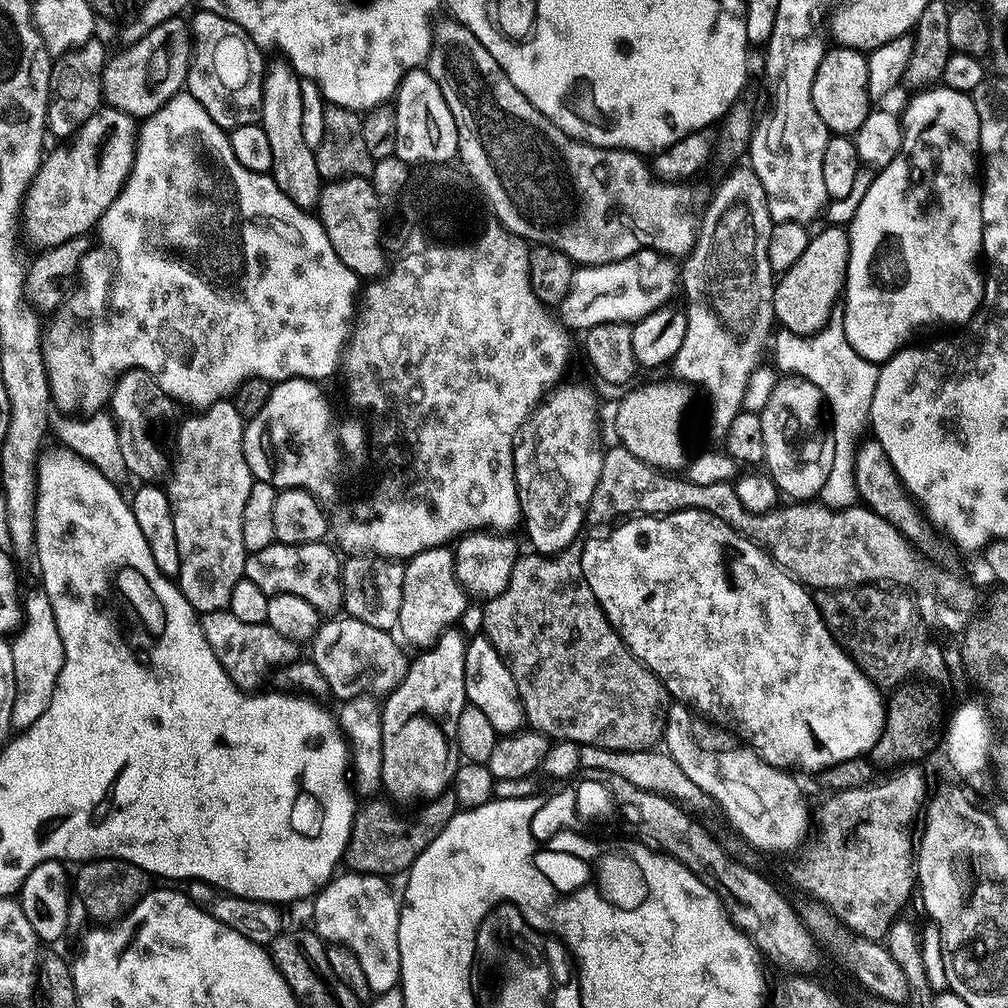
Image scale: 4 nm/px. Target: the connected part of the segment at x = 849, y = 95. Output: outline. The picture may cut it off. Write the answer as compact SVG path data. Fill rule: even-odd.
M841 46L827 49L814 74L814 110L826 122L829 133L852 136L866 122L870 111L867 86L868 57L863 51Z

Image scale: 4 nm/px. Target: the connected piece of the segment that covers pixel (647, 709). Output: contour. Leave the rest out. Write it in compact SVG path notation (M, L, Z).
M577 542L566 546L561 552L555 554L531 554L521 555L516 561L514 570L510 574L510 582L506 582L506 590L495 596L493 600L483 605L483 635L498 650L502 662L510 670L514 682L518 686L520 701L524 707L524 719L535 731L547 736L549 741L568 741L576 745L593 744L598 747L606 747L612 751L646 751L655 749L664 738L664 724L668 721L668 706L670 697L664 688L664 683L655 676L650 669L644 667L637 660L635 654L624 644L620 633L612 627L612 623L606 618L606 614L600 609L600 603L594 598L594 594L584 583L582 574L582 550L583 543Z

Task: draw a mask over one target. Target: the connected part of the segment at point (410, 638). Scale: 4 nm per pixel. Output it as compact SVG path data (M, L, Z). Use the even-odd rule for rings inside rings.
M448 546L431 548L409 556L403 565L402 606L398 610L396 628L405 645L413 644L416 650L431 648L443 632L449 631L459 621L470 604L464 588L456 580L453 555L453 549Z

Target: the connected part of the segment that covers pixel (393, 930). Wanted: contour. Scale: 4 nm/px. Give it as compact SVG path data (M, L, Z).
M351 870L345 871L345 876L341 874L333 875L332 879L324 885L323 888L319 889L315 893L314 899L311 901L312 904L312 924L311 927L314 929L317 936L325 942L331 942L333 944L344 944L350 951L352 951L358 958L358 966L362 966L362 974L366 974L366 982L370 986L370 990L373 994L379 994L381 992L389 992L390 989L397 987L400 983L400 955L398 954L398 922L400 921L400 906L401 901L392 893L392 888L387 879L382 876L371 876L370 874L362 874L361 872L354 872Z

